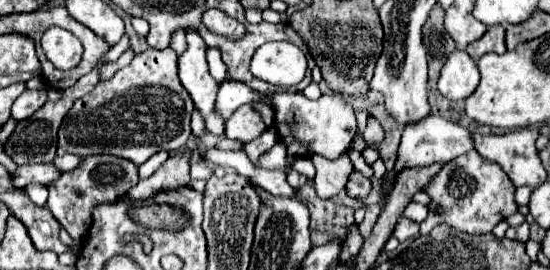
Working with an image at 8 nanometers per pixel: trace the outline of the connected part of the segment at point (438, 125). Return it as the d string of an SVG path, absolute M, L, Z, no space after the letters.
M429 115L425 117L425 121L417 121L417 125L407 125L401 137L401 145L399 145L399 153L397 153L397 163L395 163L395 171L389 173L387 177L383 177L383 185L385 185L385 193L389 191L393 177L399 169L403 169L405 165L433 165L433 163L447 163L455 157L459 157L461 153L467 153L473 149L473 141L469 137L469 131L465 127L461 127L459 123L451 123L443 117L435 117Z

